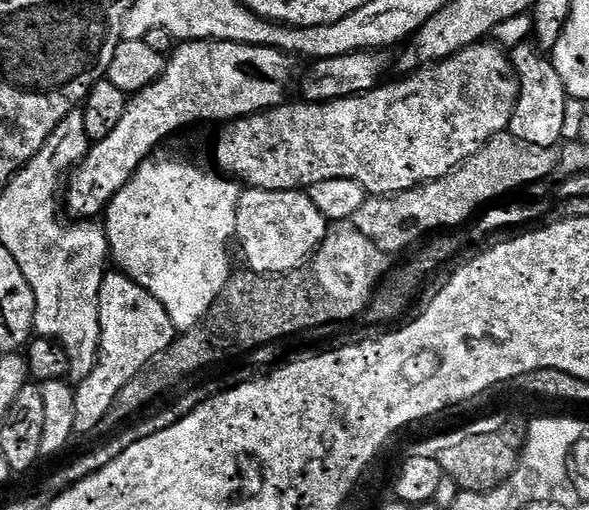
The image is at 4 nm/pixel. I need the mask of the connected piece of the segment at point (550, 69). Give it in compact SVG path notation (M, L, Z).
M525 42L510 49L510 59L516 78L520 81L520 93L508 131L514 138L522 138L522 142L530 142L530 146L555 148L563 141L562 124L565 121L569 95L566 82L560 77L559 67L553 61L551 64L543 55L547 56L532 42Z

